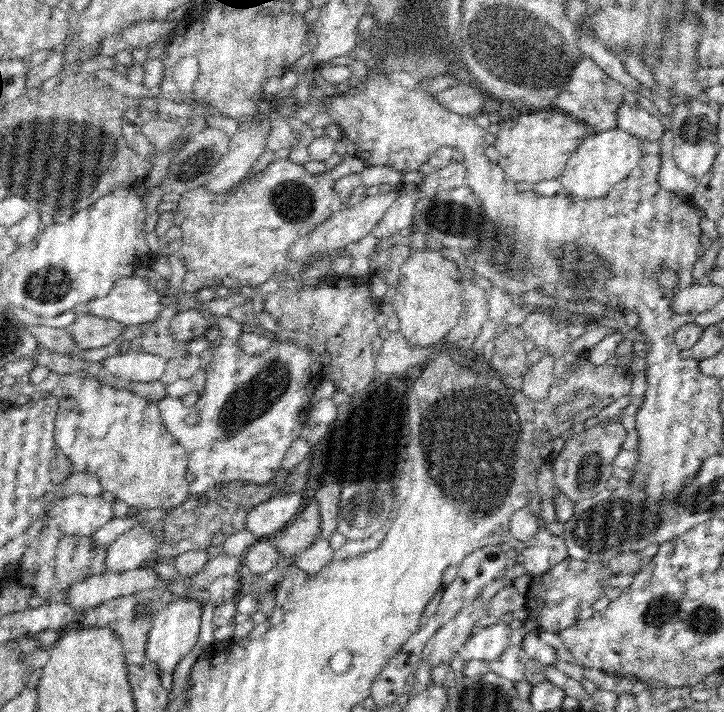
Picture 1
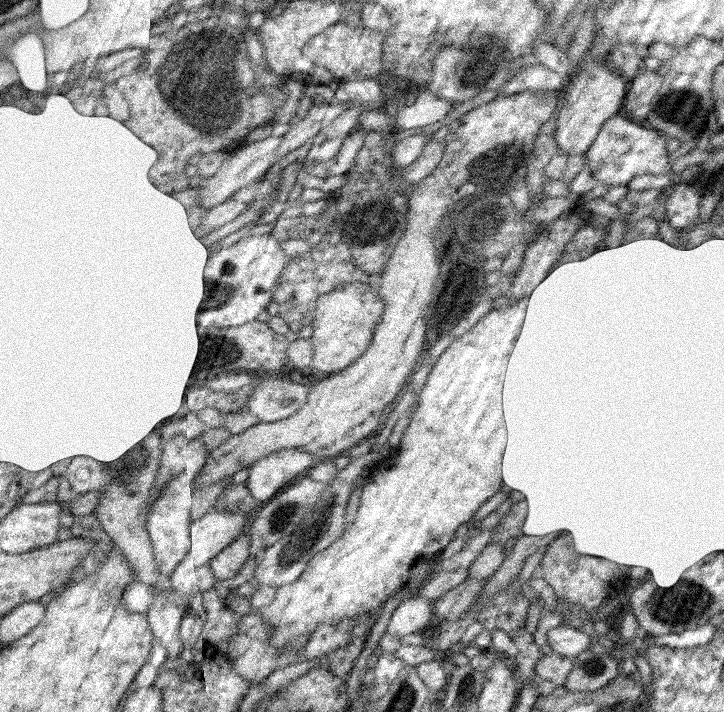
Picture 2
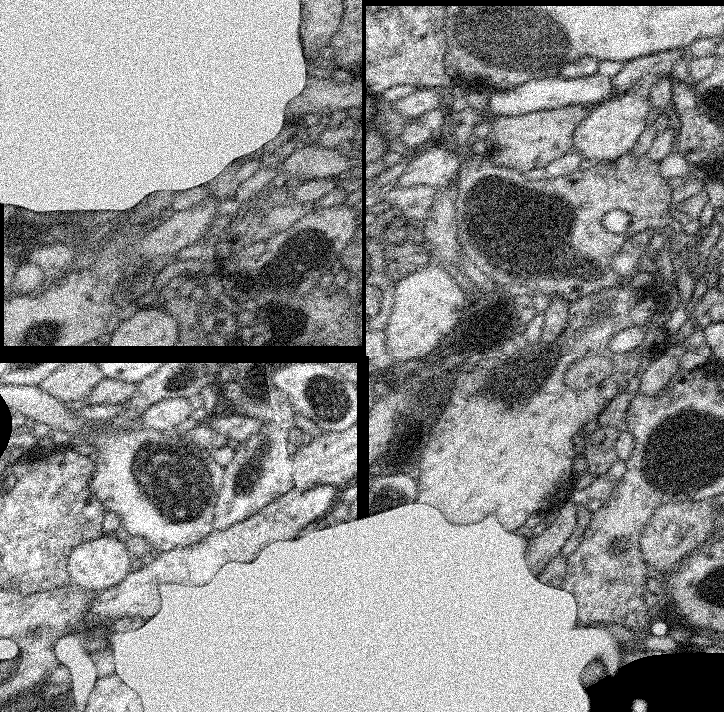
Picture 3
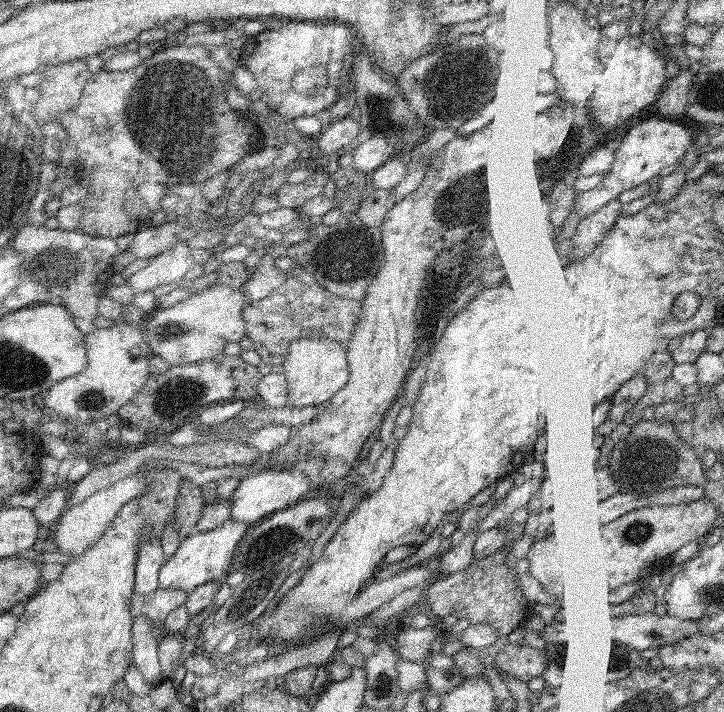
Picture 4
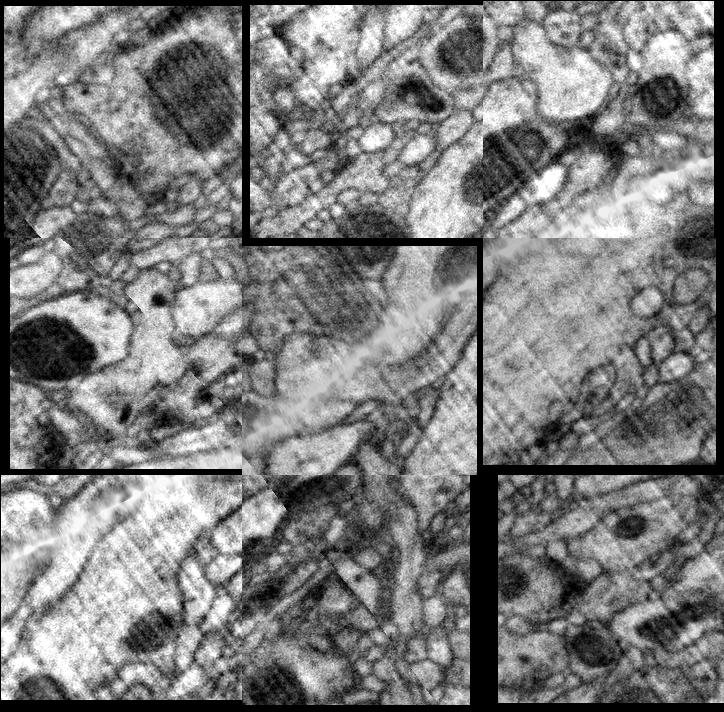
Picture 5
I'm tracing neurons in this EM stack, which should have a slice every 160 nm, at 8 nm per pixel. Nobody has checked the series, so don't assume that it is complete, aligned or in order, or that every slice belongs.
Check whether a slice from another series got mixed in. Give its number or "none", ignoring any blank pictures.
none

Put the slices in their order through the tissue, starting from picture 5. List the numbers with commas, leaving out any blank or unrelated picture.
5, 4, 2, 3, 1

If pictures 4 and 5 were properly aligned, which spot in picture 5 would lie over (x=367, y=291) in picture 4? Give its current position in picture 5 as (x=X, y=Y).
(x=373, y=275)

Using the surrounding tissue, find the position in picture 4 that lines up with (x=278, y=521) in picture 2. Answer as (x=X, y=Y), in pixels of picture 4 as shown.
(x=248, y=554)

